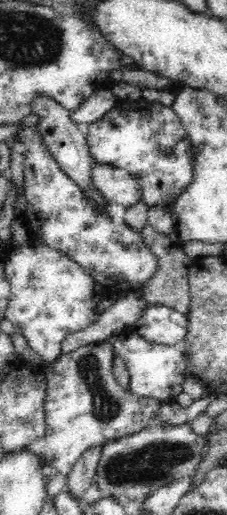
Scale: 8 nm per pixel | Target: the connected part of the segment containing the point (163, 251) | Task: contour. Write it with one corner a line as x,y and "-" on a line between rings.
148,221
142,227
140,234
145,244
151,248
151,252
157,256
159,269
157,269
157,273
155,273
149,281
146,281
143,287
137,291
138,295
142,297
144,303
149,303
149,305
166,305
179,310
182,314
189,313
190,286
188,269
192,260
183,252
183,248
178,242
175,242
161,232
155,231
155,228
153,228

